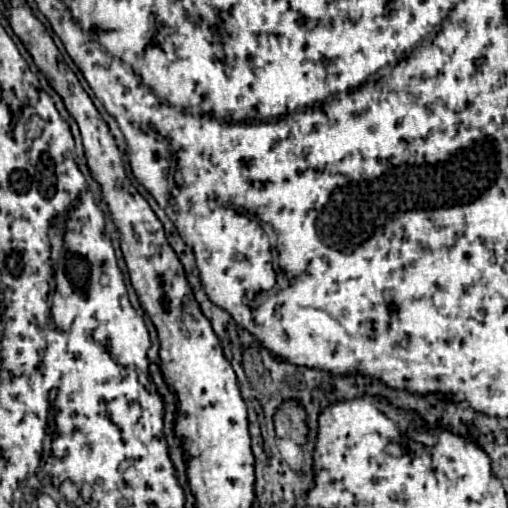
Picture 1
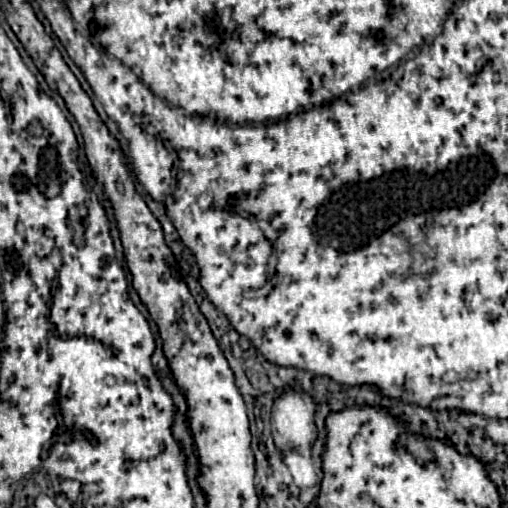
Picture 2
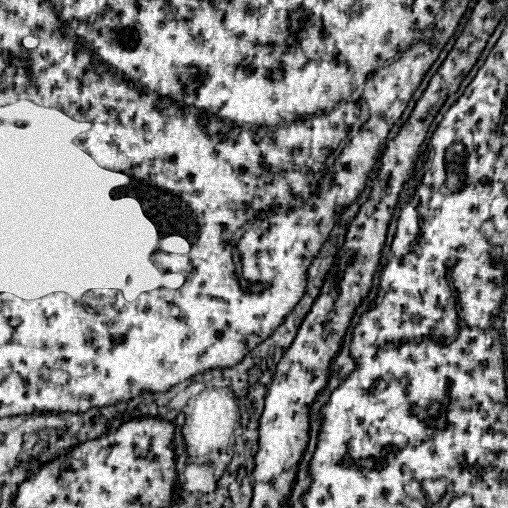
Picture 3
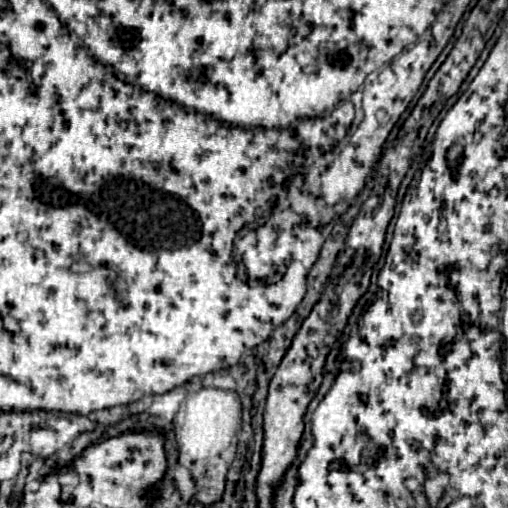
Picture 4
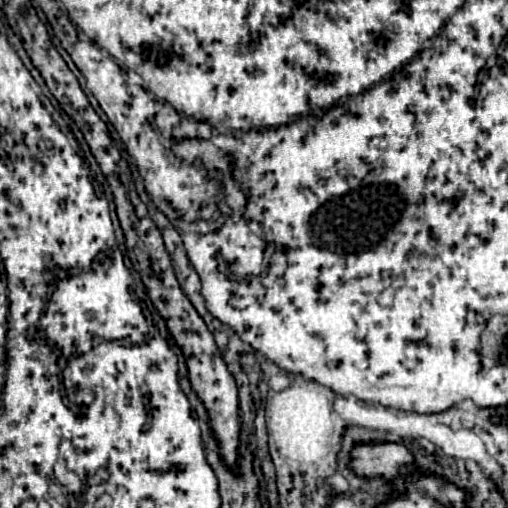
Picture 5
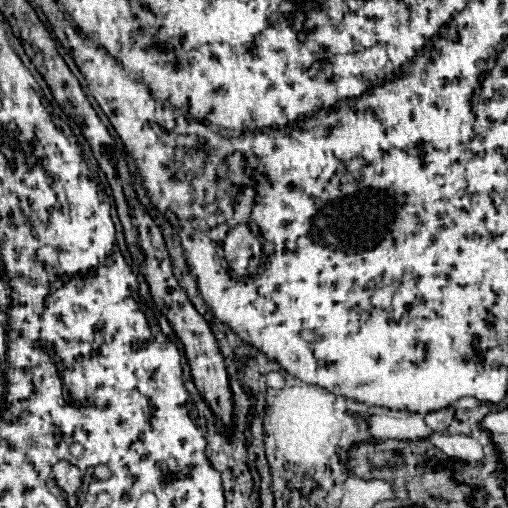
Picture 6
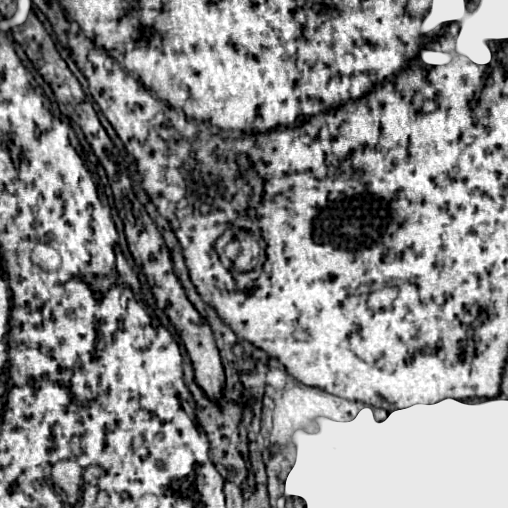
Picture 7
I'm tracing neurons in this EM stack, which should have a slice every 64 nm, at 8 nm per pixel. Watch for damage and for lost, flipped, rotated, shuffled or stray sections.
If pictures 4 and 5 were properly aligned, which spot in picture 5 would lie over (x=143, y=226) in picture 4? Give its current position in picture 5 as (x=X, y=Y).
(x=364, y=226)

